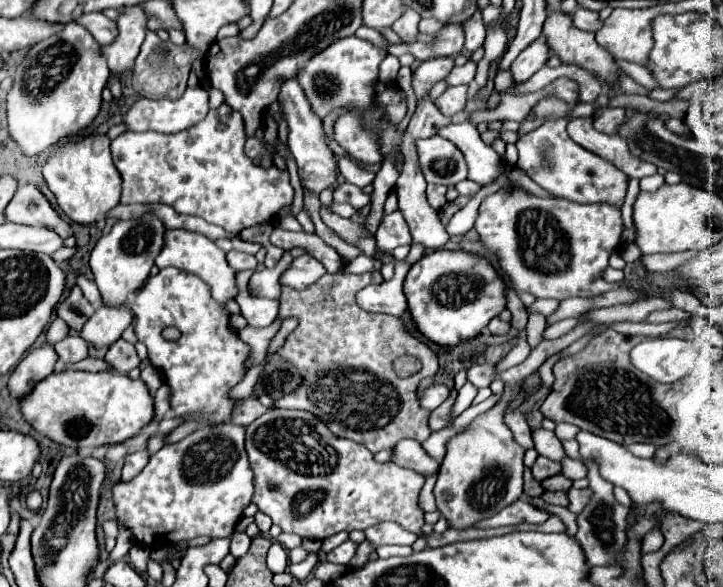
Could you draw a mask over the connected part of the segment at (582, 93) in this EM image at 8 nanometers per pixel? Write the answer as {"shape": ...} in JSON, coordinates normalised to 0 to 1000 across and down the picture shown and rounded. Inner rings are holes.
{"shape":[[[776,109],[773,116],[754,112],[746,123],[776,123],[776,129],[793,133],[801,143],[801,174],[823,174],[823,167],[828,164],[828,136],[817,129],[817,123],[809,123],[795,109]]]}

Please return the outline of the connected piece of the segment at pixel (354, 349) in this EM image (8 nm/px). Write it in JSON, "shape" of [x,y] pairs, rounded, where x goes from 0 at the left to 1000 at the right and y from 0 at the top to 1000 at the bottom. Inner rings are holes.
{"shape":[[[472,460],[466,467],[450,467],[416,497],[389,491],[386,504],[386,538],[411,538],[414,555],[397,572],[397,583],[383,603],[414,627],[419,651],[408,668],[386,678],[380,692],[430,702],[463,743],[497,753],[516,773],[544,767],[560,746],[577,753],[593,746],[593,702],[580,692],[574,661],[580,647],[599,641],[604,627],[604,606],[582,579],[566,572],[552,542],[505,532],[491,514],[491,501],[499,491],[527,480],[527,467],[488,470]],[[557,603],[574,606],[582,617],[577,637],[563,644],[546,641],[544,617]]]}

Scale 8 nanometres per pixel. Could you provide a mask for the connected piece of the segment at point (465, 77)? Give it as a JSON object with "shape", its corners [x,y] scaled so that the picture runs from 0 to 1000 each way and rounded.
{"shape":[[[646,106],[643,112],[629,112],[624,119],[624,126],[615,133],[618,147],[627,147],[627,143],[649,143],[657,129],[657,116],[660,109],[657,106]]]}

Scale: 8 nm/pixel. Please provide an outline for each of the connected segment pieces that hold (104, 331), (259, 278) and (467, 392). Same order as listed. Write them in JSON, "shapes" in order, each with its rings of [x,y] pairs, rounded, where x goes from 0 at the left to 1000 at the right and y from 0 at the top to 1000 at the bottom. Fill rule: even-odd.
{"shapes":[[[[140,518],[134,532],[120,545],[118,559],[112,562],[112,572],[118,583],[140,593],[154,589],[159,579],[165,579],[167,566],[178,559],[181,552],[181,532],[178,521],[173,525],[151,525],[148,518]]],[[[394,428],[389,441],[383,446],[380,457],[364,457],[358,463],[353,463],[344,477],[347,491],[350,491],[350,504],[367,504],[367,508],[383,508],[386,504],[386,474],[391,457],[397,457],[397,450],[405,446],[405,436],[400,428]]],[[[646,649],[635,666],[636,670],[627,692],[625,705],[621,719],[618,719],[618,726],[624,726],[627,716],[650,693],[660,671],[660,661],[649,649]]]]}

